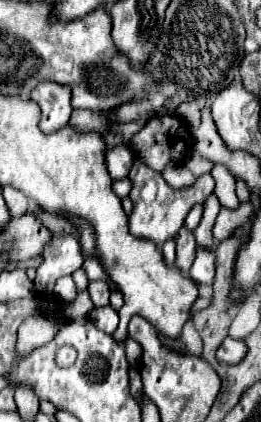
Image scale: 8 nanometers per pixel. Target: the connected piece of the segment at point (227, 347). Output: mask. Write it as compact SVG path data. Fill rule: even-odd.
M227 337L215 353L219 363L239 363L241 355L245 355L245 343L237 341L237 339L231 339L231 337Z

